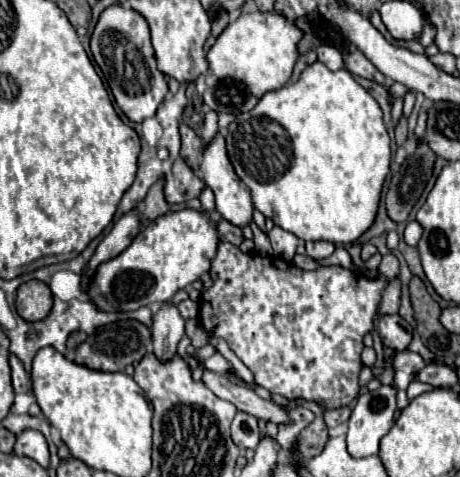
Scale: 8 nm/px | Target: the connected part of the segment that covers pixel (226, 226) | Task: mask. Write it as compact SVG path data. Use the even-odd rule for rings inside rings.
M219 220L219 234L221 234L221 238L223 240L229 240L233 246L241 246L241 242L243 242L243 232L241 232L241 228L237 228L237 226L233 226L231 222L227 222L227 220Z

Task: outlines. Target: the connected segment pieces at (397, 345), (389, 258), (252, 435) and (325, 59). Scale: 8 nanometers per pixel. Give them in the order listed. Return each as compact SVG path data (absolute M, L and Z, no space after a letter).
M383 314L377 322L379 336L385 346L391 350L407 350L411 338L413 338L413 326L401 318L399 314Z
M389 252L389 254L383 256L383 260L381 260L379 268L377 268L377 274L381 278L387 278L387 280L393 280L393 278L399 276L399 260L395 258L395 254Z
M237 412L237 416L231 422L231 440L241 448L257 448L259 444L259 428L257 420L245 412Z
M321 44L317 46L317 58L329 68L329 70L339 70L343 68L343 56L339 52L339 48L331 46L331 44Z

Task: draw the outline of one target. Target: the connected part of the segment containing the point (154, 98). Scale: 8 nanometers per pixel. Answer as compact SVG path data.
M123 4L105 8L91 34L91 54L105 74L117 106L131 122L143 122L145 118L155 116L157 106L163 102L169 88L165 76L157 70L149 24L139 12L133 12L133 8L127 8Z

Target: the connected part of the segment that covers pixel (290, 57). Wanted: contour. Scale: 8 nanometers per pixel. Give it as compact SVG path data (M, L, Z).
M243 12L233 20L217 38L213 48L207 52L209 72L207 90L203 94L205 104L215 112L243 114L255 108L263 94L283 88L297 60L297 42L301 30L287 22L277 12Z

